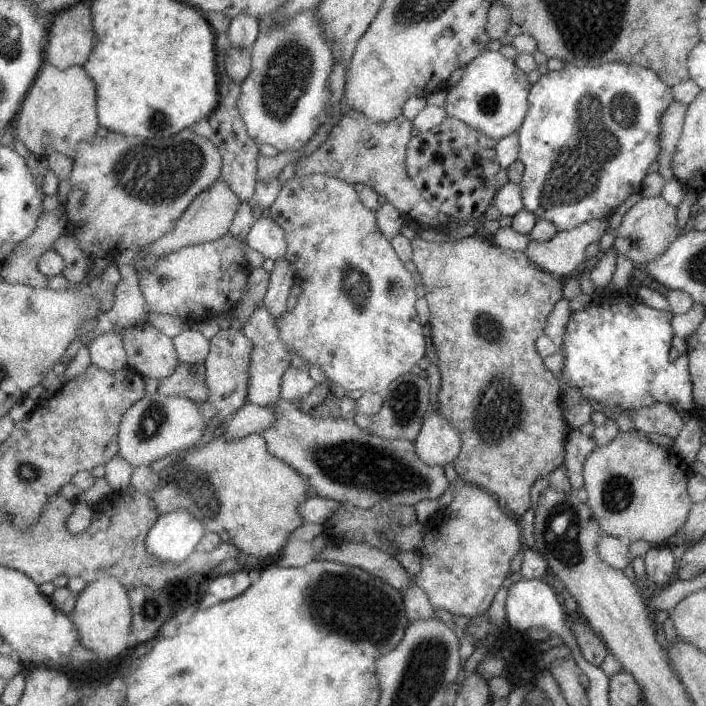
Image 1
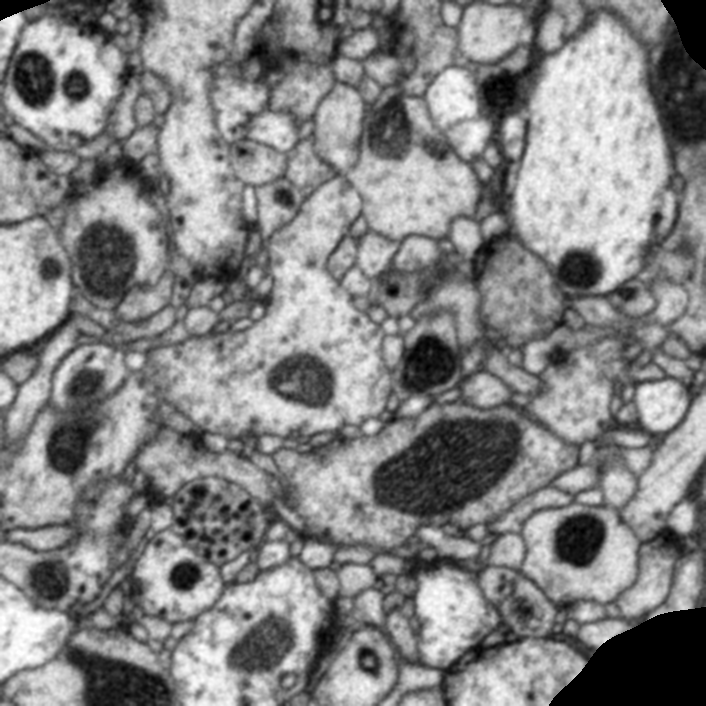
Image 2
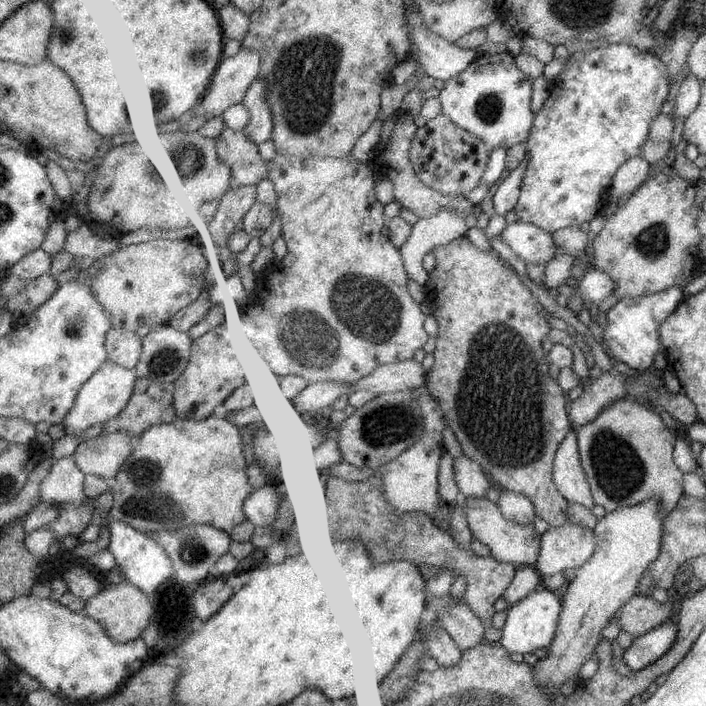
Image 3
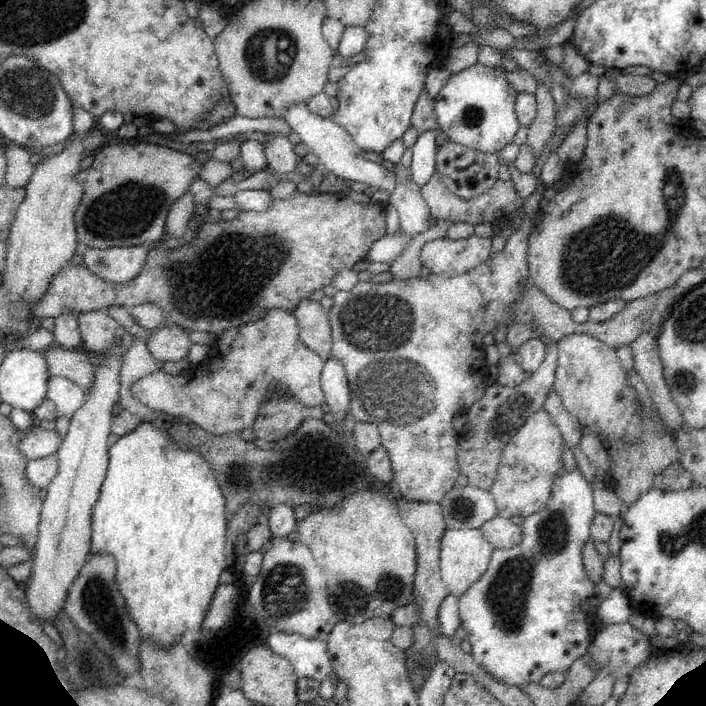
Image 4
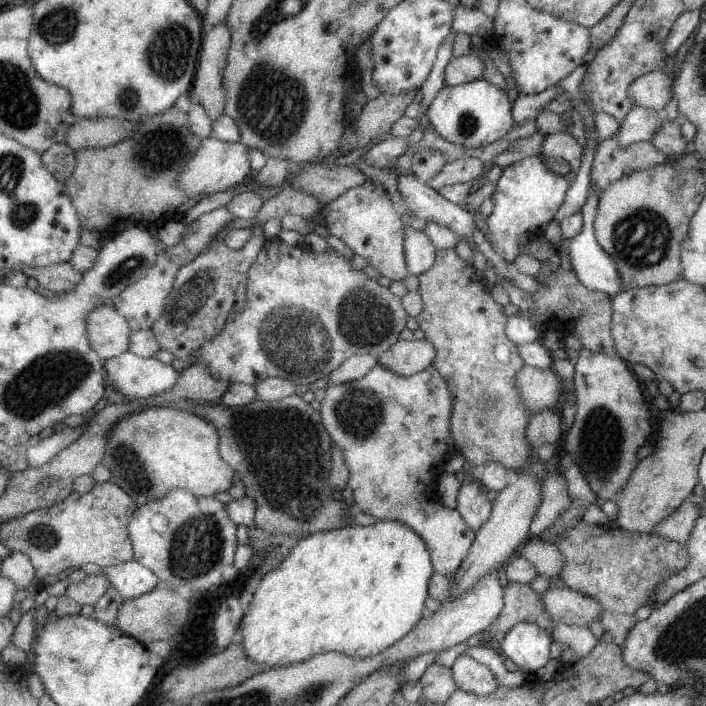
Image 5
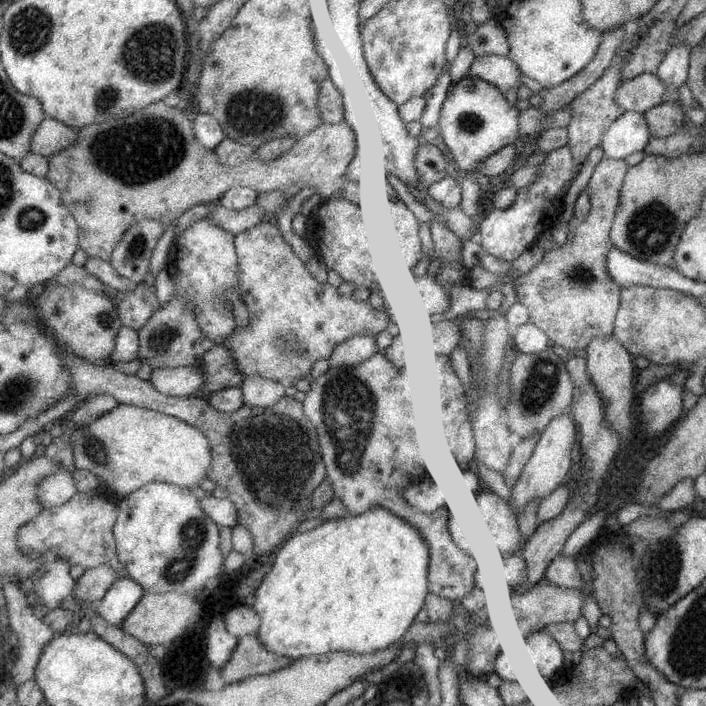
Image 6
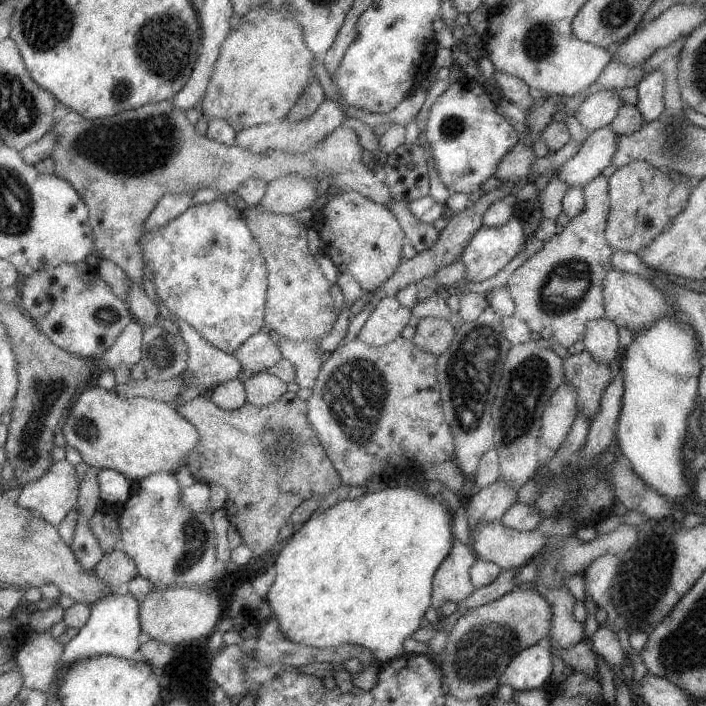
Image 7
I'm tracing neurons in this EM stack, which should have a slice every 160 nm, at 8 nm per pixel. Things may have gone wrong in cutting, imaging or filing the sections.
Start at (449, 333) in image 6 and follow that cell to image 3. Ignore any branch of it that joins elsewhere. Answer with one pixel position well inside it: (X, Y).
(397, 376)

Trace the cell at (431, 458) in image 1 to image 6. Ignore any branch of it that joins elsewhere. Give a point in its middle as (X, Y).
(493, 520)

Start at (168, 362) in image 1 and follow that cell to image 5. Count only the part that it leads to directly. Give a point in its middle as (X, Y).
(110, 333)

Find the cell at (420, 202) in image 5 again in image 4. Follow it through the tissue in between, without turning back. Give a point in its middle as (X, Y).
(338, 154)

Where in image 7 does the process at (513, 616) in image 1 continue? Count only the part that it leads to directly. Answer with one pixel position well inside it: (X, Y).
(530, 670)

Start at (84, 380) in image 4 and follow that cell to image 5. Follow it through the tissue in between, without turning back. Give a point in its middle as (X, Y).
(521, 604)

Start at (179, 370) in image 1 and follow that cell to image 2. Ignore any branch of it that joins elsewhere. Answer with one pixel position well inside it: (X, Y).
(306, 171)

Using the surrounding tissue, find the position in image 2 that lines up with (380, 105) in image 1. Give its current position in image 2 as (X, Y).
(137, 480)

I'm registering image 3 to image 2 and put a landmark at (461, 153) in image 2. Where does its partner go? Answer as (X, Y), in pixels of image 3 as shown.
(204, 540)

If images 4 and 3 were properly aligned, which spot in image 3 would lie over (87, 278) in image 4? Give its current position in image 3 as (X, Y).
(577, 520)

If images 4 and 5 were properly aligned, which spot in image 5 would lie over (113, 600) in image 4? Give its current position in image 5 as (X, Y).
(294, 691)

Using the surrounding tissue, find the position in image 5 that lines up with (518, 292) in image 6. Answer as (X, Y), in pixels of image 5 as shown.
(507, 296)

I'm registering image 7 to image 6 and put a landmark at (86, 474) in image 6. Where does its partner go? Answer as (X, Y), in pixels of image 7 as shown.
(93, 472)

